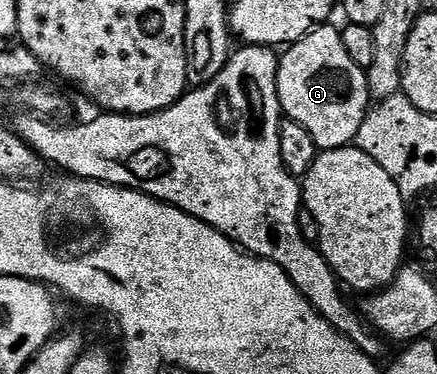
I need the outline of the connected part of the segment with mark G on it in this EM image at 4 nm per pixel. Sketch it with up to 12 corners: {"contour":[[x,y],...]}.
{"contour":[[321,24],[280,56],[281,113],[347,148],[368,74]]}

